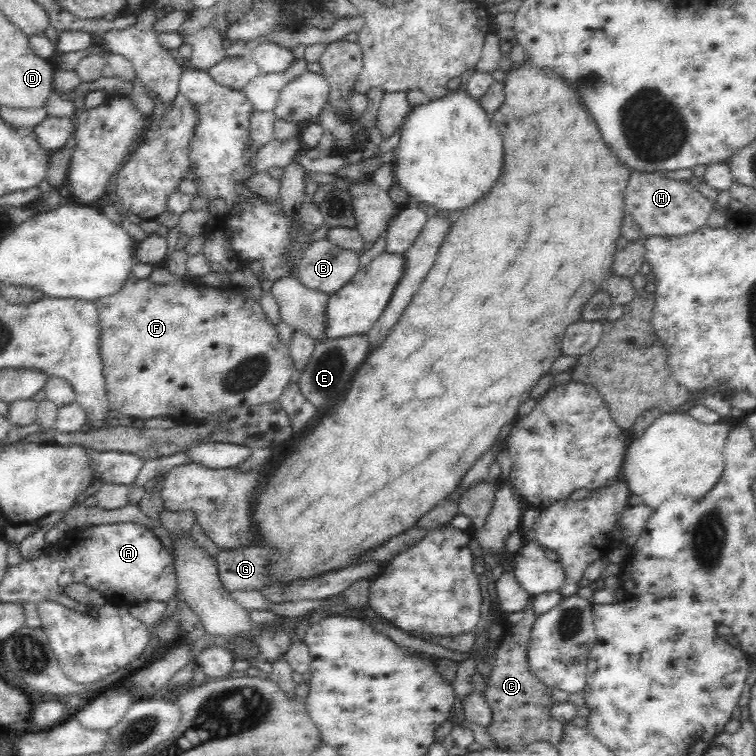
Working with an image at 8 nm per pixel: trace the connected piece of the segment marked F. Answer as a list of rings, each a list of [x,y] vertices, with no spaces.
[[[133,276],[128,278],[123,290],[118,295],[108,296],[96,300],[98,317],[100,317],[100,356],[102,357],[102,371],[106,383],[106,392],[110,409],[119,410],[125,417],[148,420],[166,416],[171,418],[176,425],[193,424],[212,414],[226,412],[230,408],[252,408],[277,402],[284,392],[284,388],[295,378],[294,361],[291,358],[289,345],[286,345],[278,335],[277,324],[272,323],[261,307],[260,300],[249,299],[250,303],[241,301],[240,292],[224,290],[222,288],[206,288],[206,286],[192,286],[190,282],[182,283],[179,280],[169,282],[167,285],[152,283],[148,279],[137,279]]]

